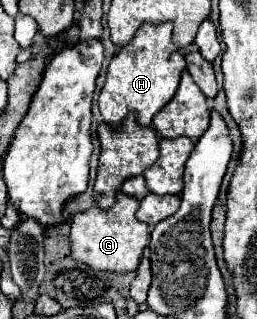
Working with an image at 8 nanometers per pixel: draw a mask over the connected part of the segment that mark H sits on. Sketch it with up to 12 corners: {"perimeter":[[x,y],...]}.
{"perimeter":[[143,23],[109,63],[103,121],[141,127],[177,91],[171,23]]}

